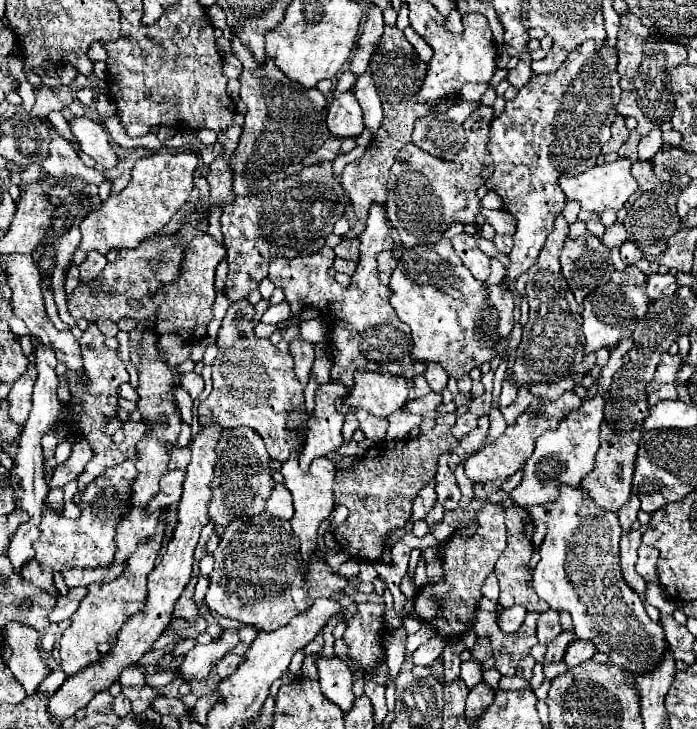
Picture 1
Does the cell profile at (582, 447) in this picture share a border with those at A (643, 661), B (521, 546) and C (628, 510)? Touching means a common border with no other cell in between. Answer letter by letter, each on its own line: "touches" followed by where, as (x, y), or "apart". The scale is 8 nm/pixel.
A: touches (555, 495)
B: touches (520, 507)
C: apart

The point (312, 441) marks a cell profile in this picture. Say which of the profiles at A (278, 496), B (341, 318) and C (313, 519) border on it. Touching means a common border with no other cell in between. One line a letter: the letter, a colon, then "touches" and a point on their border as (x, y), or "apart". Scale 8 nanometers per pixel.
A: apart
B: touches (341, 382)
C: touches (310, 462)

